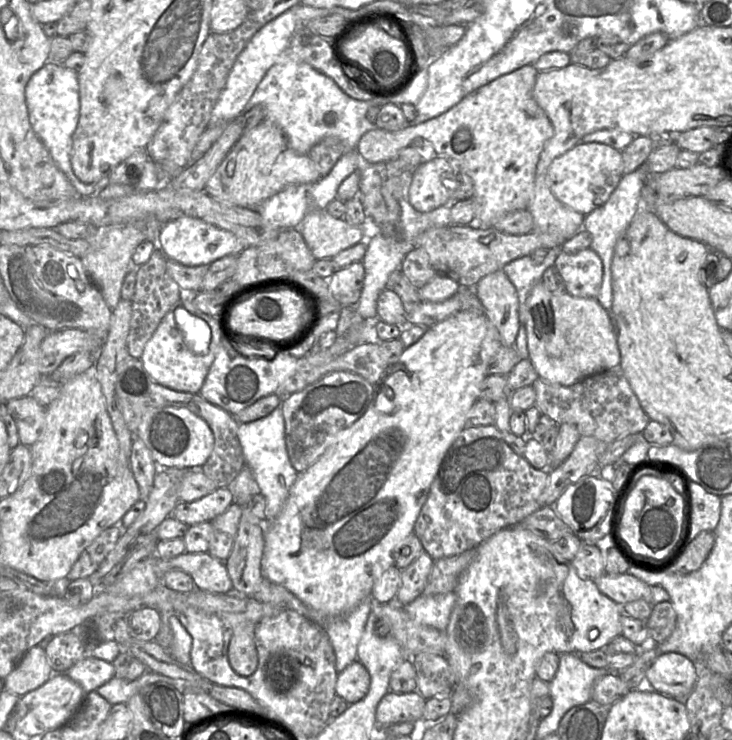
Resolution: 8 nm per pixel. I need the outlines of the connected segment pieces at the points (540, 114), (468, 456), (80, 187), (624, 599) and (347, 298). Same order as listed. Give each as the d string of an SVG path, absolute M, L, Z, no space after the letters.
M525 65L480 87L447 112L424 123L407 125L396 132L375 128L361 137L356 151L367 163L387 163L403 148L410 146L416 137L426 139L440 157L456 160L474 182L472 198L475 203L475 217L469 226L479 229L494 227L505 214L528 208L533 198L538 161L545 144L554 135L551 121L533 97L533 88L538 74L538 70L533 65Z
M495 425L465 428L440 464L427 500L415 522L414 533L434 561L478 547L496 532L517 525L541 508L539 498L548 484L548 474L548 470L538 470L524 457L517 455Z
M48 61L31 76L25 88L25 98L32 129L48 149L57 167L65 174L79 196L96 194L94 184L81 182L71 166L72 136L80 116L78 73L61 63Z
M605 573L594 579L594 582L604 595L621 606L639 599L652 605L651 587L629 573L620 575Z
M362 261L339 268L328 279L329 291L342 306L355 306L361 295L364 276Z

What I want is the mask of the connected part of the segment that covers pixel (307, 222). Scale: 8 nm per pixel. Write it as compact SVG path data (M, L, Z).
M310 209L298 226L308 248L315 259L332 258L342 250L349 248L370 237L367 226L348 224L344 218L335 218L326 209Z

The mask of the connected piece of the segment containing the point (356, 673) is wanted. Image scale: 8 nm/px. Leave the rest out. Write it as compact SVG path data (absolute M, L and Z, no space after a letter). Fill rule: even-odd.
M355 660L338 673L335 691L349 705L363 699L370 687L370 674L365 666Z

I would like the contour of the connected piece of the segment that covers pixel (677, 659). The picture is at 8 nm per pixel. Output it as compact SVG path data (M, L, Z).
M677 652L659 654L646 672L645 684L652 690L684 700L695 688L699 668Z

